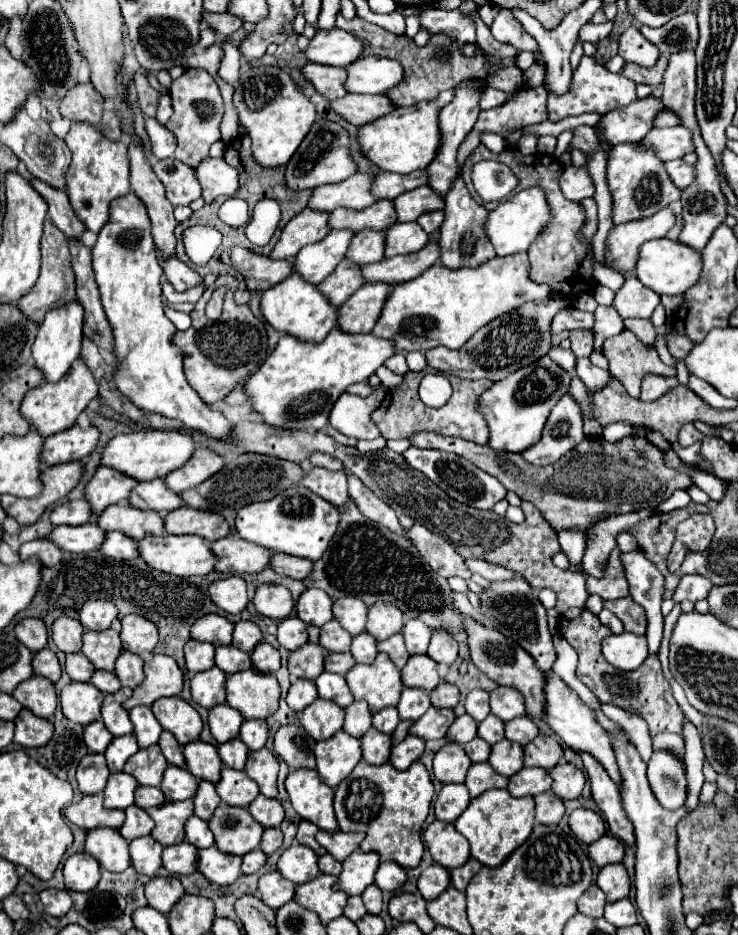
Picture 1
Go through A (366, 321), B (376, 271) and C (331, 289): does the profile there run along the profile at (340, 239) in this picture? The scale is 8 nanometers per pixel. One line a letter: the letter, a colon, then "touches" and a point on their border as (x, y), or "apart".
A: apart
B: apart
C: touches (331, 272)

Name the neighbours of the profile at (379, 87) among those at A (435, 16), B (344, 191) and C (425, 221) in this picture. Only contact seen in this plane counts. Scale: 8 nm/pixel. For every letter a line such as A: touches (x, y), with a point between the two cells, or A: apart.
A: apart
B: apart
C: apart

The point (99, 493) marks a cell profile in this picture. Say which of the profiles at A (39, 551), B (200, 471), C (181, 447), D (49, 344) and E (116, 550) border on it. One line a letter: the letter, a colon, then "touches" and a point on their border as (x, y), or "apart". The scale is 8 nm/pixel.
A: apart
B: apart
C: touches (120, 472)
D: apart
E: apart

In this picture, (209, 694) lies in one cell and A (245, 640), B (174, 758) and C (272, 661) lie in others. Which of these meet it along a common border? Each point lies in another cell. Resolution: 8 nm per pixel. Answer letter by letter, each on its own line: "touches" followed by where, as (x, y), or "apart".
A: apart
B: apart
C: apart

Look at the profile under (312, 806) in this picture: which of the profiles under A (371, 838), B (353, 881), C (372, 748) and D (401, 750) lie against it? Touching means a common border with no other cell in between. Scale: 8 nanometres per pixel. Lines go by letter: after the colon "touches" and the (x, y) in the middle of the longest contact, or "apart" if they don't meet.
A: touches (334, 809)
B: apart
C: apart
D: apart

